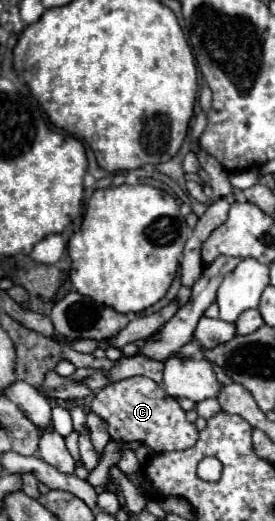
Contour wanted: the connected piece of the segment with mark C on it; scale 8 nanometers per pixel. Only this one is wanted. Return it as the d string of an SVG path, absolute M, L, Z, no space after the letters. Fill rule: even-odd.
M144 375L122 379L106 385L92 401L90 409L108 423L108 433L112 439L124 441L144 441L150 449L176 451L188 449L198 441L198 429L186 419L186 413L174 397L170 397L162 385L154 383Z

